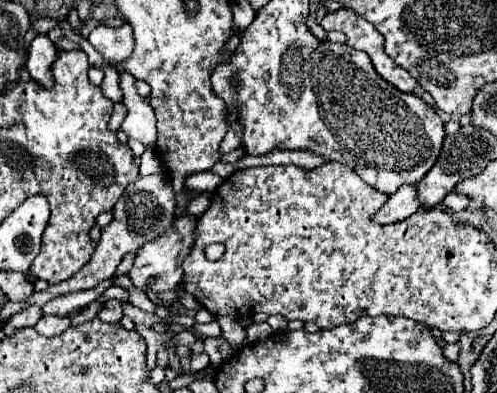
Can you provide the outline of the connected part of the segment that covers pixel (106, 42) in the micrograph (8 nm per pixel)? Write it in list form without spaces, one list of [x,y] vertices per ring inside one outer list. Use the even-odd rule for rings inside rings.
[[[98,22],[88,34],[88,42],[102,54],[110,66],[118,66],[132,54],[134,36],[132,26],[124,24],[120,28],[110,28],[104,22]]]

